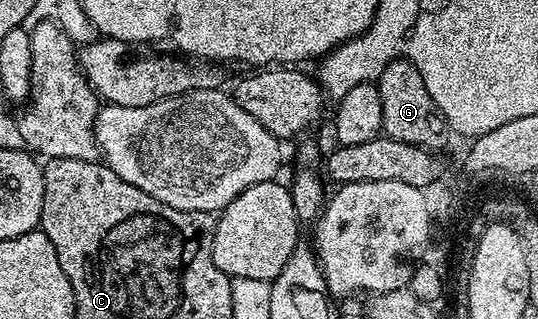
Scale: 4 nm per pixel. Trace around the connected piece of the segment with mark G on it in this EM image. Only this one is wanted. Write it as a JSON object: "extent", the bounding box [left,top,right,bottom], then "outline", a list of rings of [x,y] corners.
{"extent":[376,59,452,152],"outline":[[[394,59],[387,63],[376,81],[380,93],[380,109],[382,110],[382,130],[385,138],[396,141],[408,141],[417,147],[426,147],[437,152],[438,147],[452,139],[452,132],[446,119],[440,113],[436,101],[428,94],[424,86],[424,77],[420,77],[420,69],[406,59]]]}

